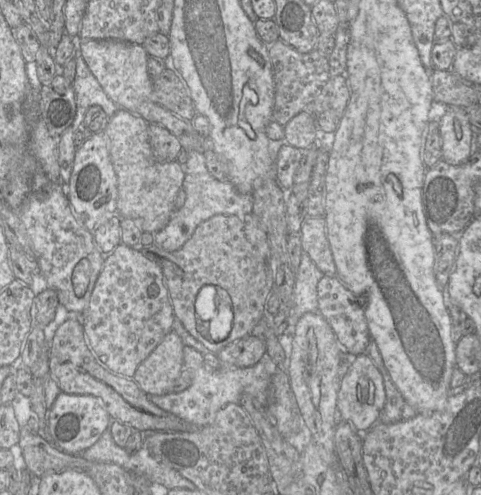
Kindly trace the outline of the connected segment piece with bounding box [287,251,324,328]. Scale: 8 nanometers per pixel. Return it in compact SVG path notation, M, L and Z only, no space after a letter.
M302 251L290 300L291 308L287 318L289 328L294 328L303 314L319 312L317 284L323 276L309 255Z

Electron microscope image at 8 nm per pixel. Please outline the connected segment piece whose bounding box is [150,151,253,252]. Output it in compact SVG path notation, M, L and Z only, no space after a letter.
M187 151L188 160L183 166L184 181L182 189L186 193L186 200L182 207L175 210L167 225L153 233L154 244L172 252L180 249L188 241L194 230L210 217L223 215L246 215L252 213L252 194L240 193L228 180L217 180L208 171L203 152Z

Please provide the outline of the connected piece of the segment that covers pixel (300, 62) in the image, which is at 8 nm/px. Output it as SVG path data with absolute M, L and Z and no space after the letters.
M281 39L268 46L268 53L274 82L272 120L284 127L293 116L313 102L322 86L329 80L329 58L316 48L309 53L300 53Z

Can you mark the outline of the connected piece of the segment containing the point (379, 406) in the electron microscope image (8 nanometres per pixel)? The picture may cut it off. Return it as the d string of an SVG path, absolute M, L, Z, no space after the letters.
M365 354L355 355L340 378L337 393L338 419L347 421L359 433L365 433L378 422L385 403L382 375L371 358Z

